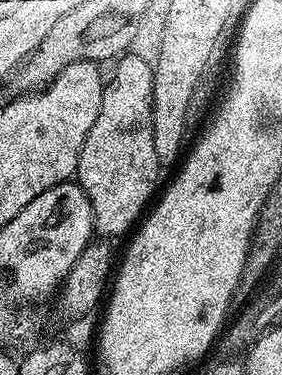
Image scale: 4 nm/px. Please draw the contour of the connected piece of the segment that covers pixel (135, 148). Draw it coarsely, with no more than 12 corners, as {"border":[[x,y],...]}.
{"border":[[129,51],[101,90],[75,174],[105,239],[158,192],[153,65]]}

